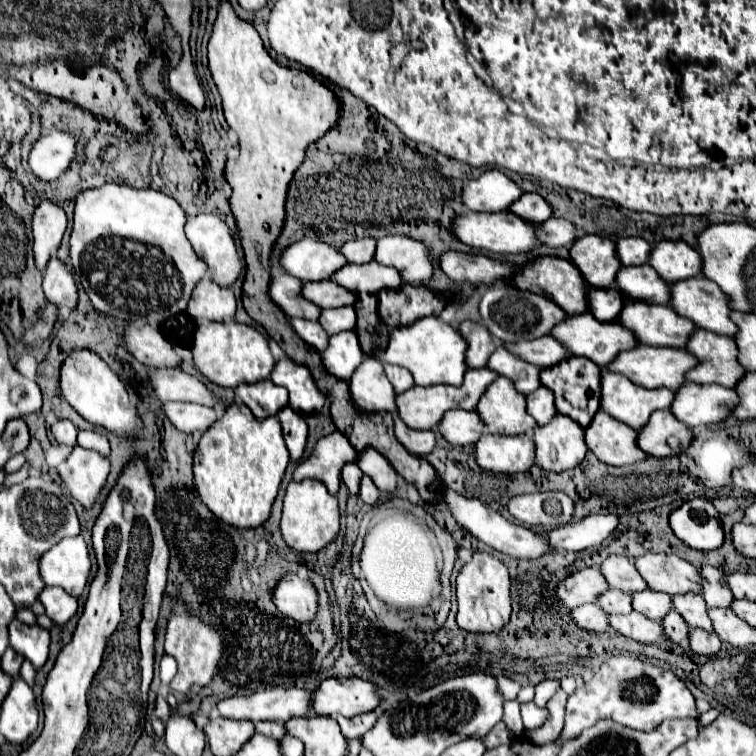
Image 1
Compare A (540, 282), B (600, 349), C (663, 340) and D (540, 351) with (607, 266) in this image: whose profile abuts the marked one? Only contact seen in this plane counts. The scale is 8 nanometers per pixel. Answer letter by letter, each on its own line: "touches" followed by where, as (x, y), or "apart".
A: touches (580, 272)
B: apart
C: apart
D: apart

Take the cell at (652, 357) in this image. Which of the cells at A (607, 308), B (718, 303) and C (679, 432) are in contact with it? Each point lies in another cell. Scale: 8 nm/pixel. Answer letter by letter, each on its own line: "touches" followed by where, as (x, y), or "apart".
A: apart
B: apart
C: apart

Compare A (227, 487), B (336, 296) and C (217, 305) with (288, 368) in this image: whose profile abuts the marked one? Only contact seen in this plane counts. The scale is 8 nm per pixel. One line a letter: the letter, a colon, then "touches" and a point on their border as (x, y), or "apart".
A: touches (294, 410)
B: apart
C: apart

